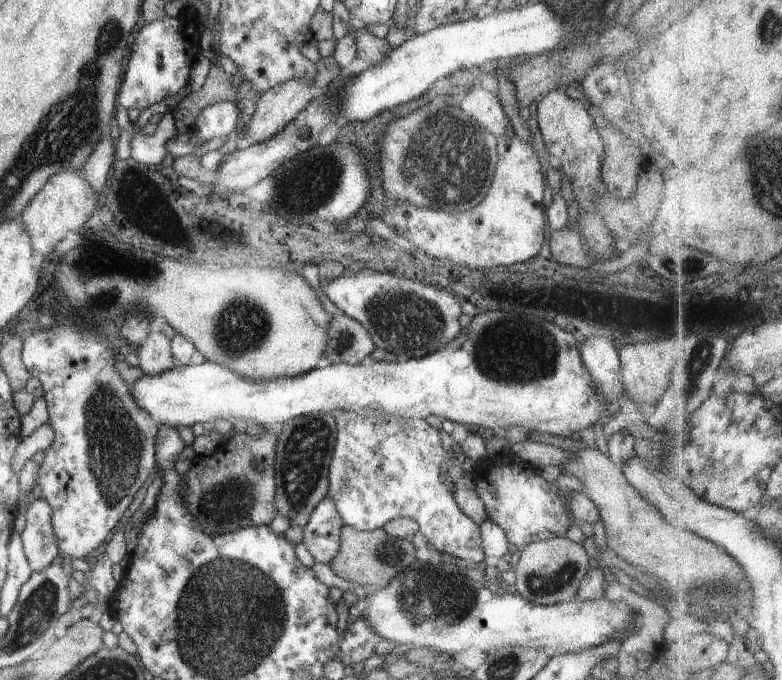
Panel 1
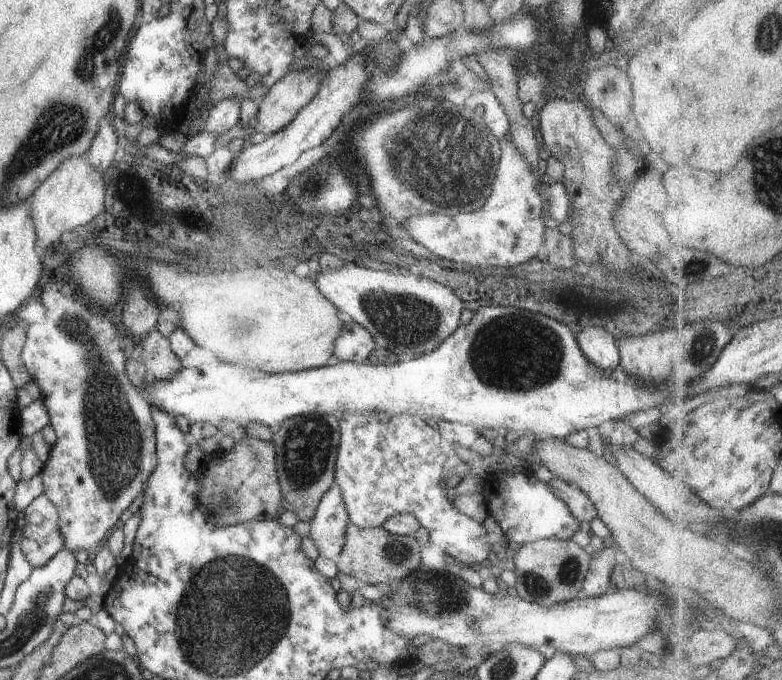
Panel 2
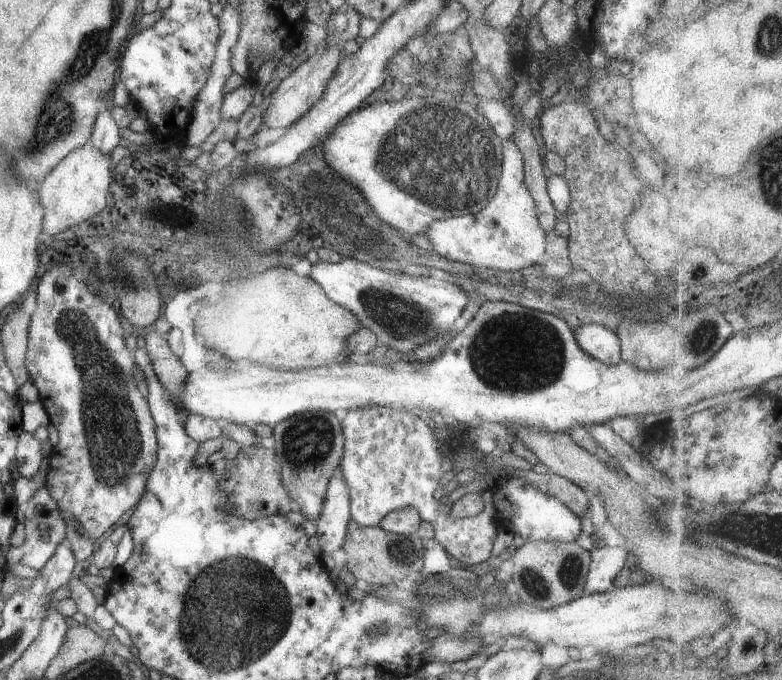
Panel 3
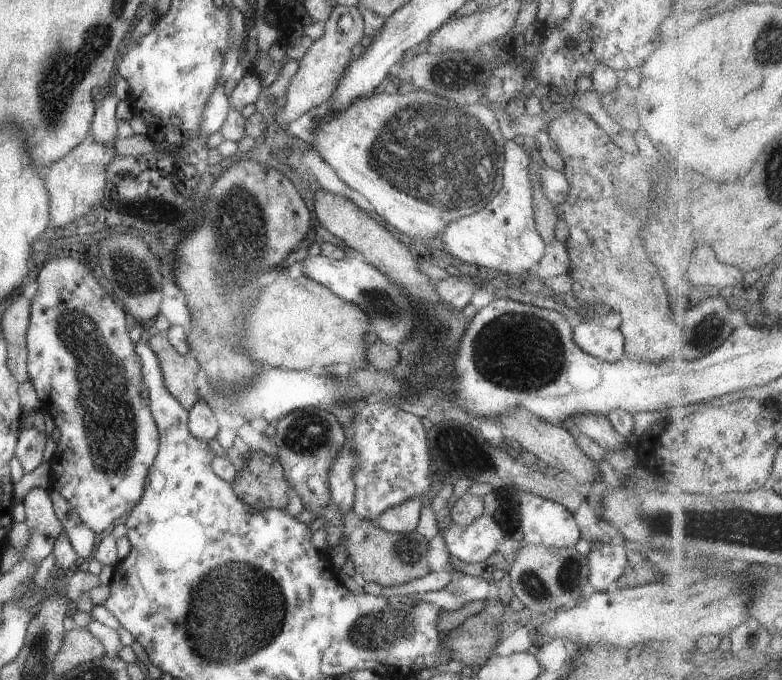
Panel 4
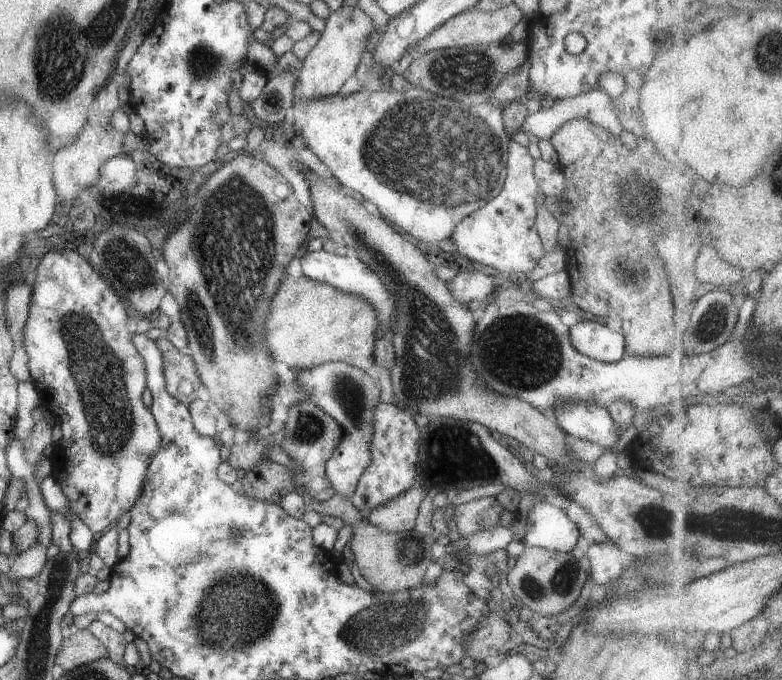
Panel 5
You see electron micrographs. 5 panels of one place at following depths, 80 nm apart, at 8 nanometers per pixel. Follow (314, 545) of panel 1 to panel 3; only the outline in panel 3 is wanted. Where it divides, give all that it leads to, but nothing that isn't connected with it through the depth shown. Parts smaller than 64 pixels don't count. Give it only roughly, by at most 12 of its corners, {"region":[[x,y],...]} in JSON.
{"region":[[338,466],[328,480],[315,536],[321,553],[343,547],[348,486]]}

